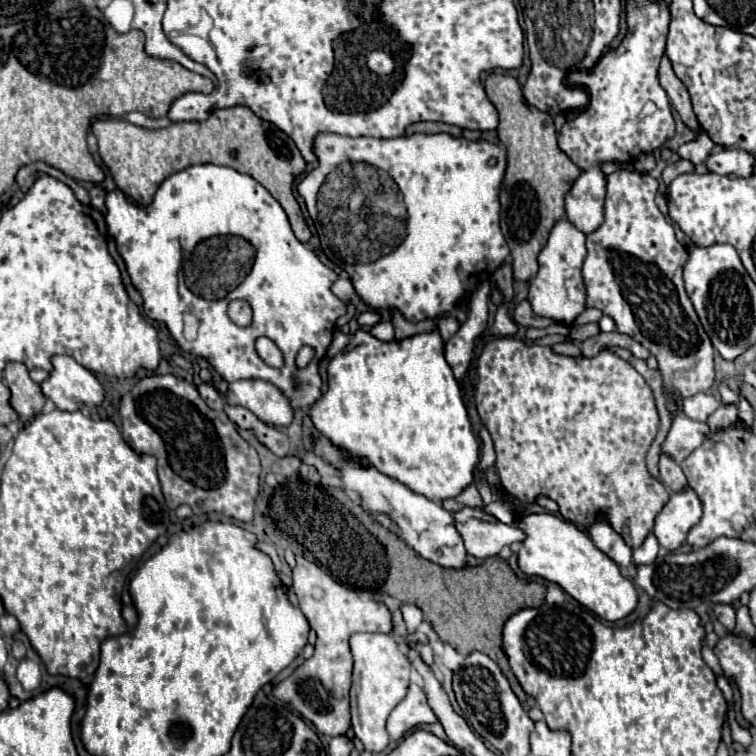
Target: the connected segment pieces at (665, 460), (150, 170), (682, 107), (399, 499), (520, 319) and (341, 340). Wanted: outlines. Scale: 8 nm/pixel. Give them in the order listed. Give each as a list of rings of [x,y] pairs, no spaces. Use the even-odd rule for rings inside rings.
[[[661,456],[659,460],[659,472],[661,472],[661,482],[671,490],[671,492],[681,492],[687,488],[687,478],[681,470],[681,466],[671,460],[669,456]]]
[[[245,106],[215,110],[203,122],[175,122],[159,130],[145,130],[117,118],[95,120],[91,130],[97,136],[99,156],[109,168],[117,188],[137,204],[149,206],[159,184],[173,172],[193,164],[219,164],[229,166],[241,174],[249,174],[261,186],[265,186],[285,210],[295,236],[301,242],[311,238],[301,208],[293,196],[293,180],[305,172],[305,160],[289,136],[285,136],[273,124],[257,118]],[[223,148],[225,154],[221,156]]]
[[[663,56],[661,60],[661,66],[659,66],[659,82],[663,86],[663,90],[667,92],[673,108],[679,112],[683,124],[693,130],[693,132],[699,132],[699,124],[697,124],[697,118],[693,114],[693,108],[691,108],[691,100],[689,100],[689,92],[687,88],[683,86],[683,82],[675,76],[673,68],[671,68],[671,62],[667,56]]]
[[[321,438],[317,440],[317,450],[325,454],[325,458],[329,462],[333,462],[339,470],[341,470],[341,480],[347,492],[353,492],[357,496],[361,496],[361,506],[365,506],[371,512],[385,512],[391,516],[391,520],[399,526],[399,536],[423,558],[445,566],[445,568],[463,568],[467,566],[471,560],[469,556],[465,556],[465,546],[461,540],[461,534],[457,532],[455,524],[453,524],[453,514],[447,512],[441,504],[411,492],[407,486],[403,486],[401,482],[383,476],[381,472],[377,472],[375,468],[359,468],[353,464],[353,460],[347,458],[347,454],[339,448],[335,448],[329,440]]]
[[[527,300],[519,302],[517,308],[513,310],[513,320],[525,328],[545,328],[551,324],[549,318],[541,318],[541,316],[535,316],[531,312],[531,304]]]
[[[335,332],[333,341],[328,348],[326,357],[332,359],[337,353],[343,351],[348,345],[348,336],[343,334],[343,332]]]

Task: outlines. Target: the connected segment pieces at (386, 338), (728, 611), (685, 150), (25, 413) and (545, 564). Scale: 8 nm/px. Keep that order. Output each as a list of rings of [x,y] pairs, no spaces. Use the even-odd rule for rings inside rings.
[[[379,322],[371,328],[371,334],[377,338],[377,340],[383,340],[383,342],[391,342],[393,340],[393,326],[391,322]]]
[[[715,604],[713,612],[715,612],[717,620],[727,628],[727,632],[731,632],[733,624],[735,624],[735,608],[731,604]]]
[[[701,130],[701,132],[697,134],[697,140],[695,140],[695,142],[689,142],[689,144],[683,144],[683,146],[677,150],[677,154],[679,154],[679,158],[683,158],[683,160],[691,160],[693,164],[701,164],[701,162],[707,160],[711,148],[713,148],[713,142],[711,142],[709,136]]]
[[[9,362],[3,370],[3,378],[11,390],[11,406],[17,410],[23,422],[29,422],[33,416],[41,414],[47,398],[43,396],[41,386],[29,378],[25,364]]]
[[[529,514],[515,524],[527,534],[523,548],[517,552],[519,568],[527,576],[541,576],[559,584],[581,606],[607,622],[617,622],[635,610],[639,602],[635,584],[619,572],[619,566],[607,554],[593,546],[583,530],[551,514]]]

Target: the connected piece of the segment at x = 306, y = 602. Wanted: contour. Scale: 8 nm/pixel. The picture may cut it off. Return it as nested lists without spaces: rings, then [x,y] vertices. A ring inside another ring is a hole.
[[[304,556],[296,557],[293,568],[293,592],[299,598],[299,608],[309,626],[317,632],[313,656],[301,664],[289,678],[273,686],[271,694],[293,706],[305,720],[309,720],[325,736],[341,736],[349,730],[349,686],[353,658],[349,638],[355,632],[393,632],[391,612],[383,602],[361,598],[349,586],[335,582],[325,569]]]

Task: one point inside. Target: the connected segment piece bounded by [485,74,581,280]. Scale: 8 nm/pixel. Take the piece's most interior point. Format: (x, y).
(538, 176)

